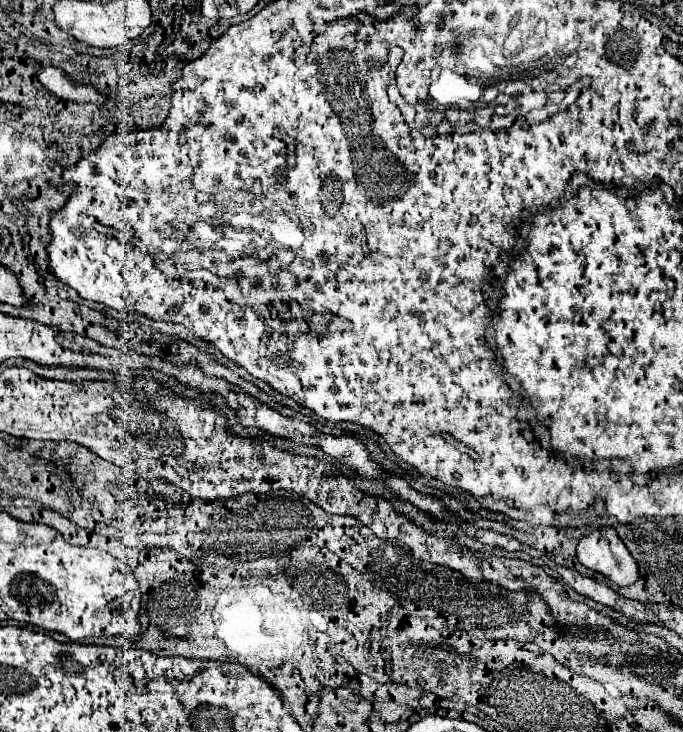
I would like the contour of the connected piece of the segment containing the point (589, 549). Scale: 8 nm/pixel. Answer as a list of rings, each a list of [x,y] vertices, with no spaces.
[[[602,527],[580,537],[576,557],[584,567],[606,575],[618,585],[630,585],[638,579],[638,565],[614,527]]]

